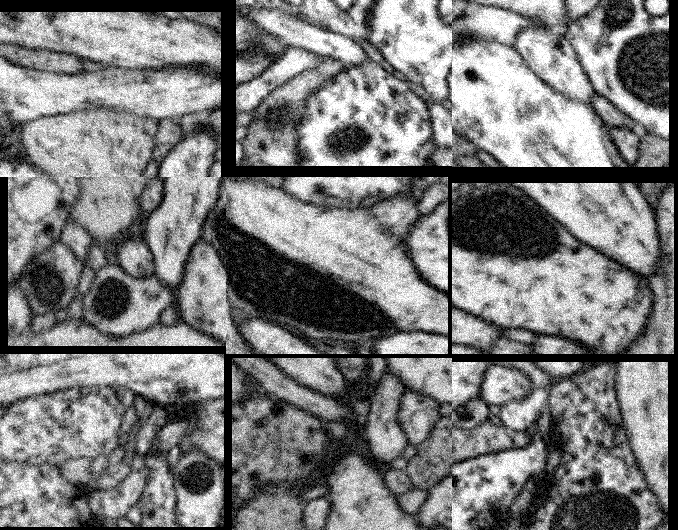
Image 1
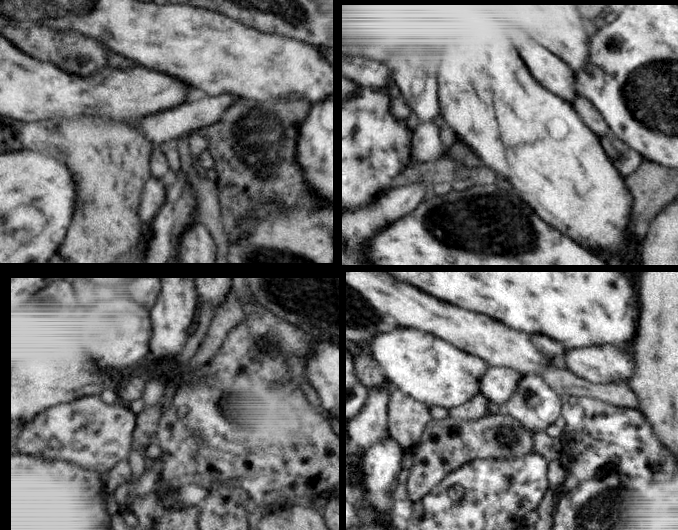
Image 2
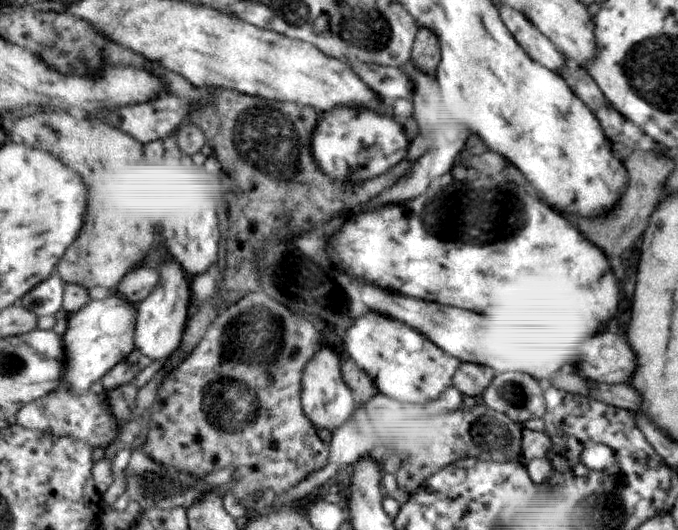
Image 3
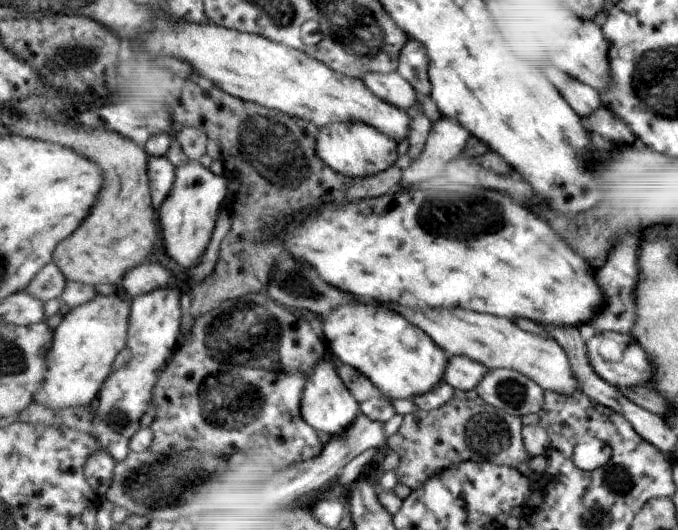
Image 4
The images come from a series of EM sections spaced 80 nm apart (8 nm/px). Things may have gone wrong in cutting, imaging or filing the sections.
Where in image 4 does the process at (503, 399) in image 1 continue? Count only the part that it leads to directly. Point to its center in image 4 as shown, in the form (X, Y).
(466, 374)

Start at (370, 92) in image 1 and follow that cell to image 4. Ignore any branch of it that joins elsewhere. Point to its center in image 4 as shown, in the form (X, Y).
(354, 149)

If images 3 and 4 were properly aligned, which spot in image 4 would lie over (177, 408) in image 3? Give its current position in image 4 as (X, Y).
(175, 406)

